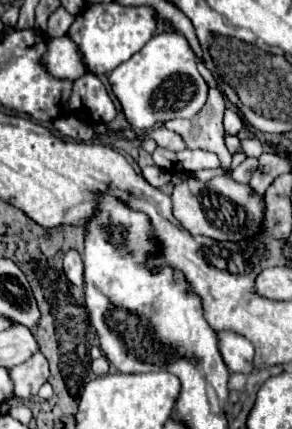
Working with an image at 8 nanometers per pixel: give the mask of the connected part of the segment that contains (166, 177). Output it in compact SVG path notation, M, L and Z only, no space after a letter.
M148 166L148 168L142 170L142 174L144 174L144 178L146 178L152 186L156 186L156 188L162 188L164 184L170 182L170 174L168 174L166 170L160 170L158 166Z

